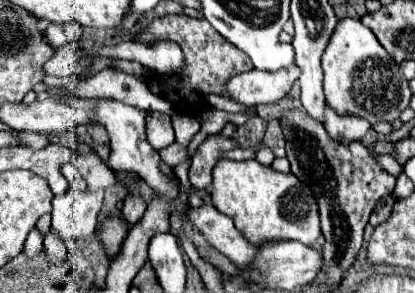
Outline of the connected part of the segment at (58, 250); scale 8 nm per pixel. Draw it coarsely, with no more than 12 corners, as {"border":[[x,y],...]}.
{"border":[[47,233],[43,247],[51,265],[67,259],[67,247],[59,237]]}

